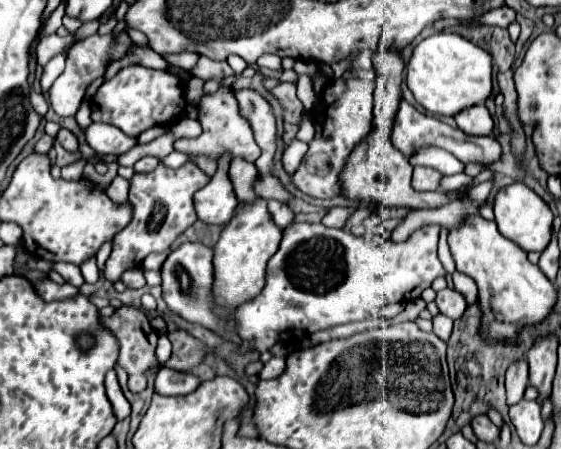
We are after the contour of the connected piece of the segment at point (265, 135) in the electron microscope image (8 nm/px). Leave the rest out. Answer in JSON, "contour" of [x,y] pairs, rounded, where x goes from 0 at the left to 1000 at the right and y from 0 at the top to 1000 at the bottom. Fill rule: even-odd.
{"contour":[[[455,198],[419,203],[426,252],[444,269],[455,314],[465,327],[465,350],[455,359],[462,390],[487,390],[487,354],[494,341],[494,274],[480,225]]]}

